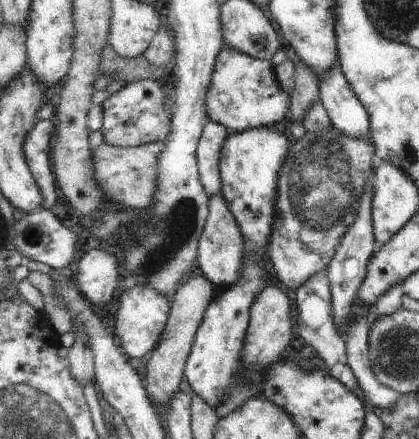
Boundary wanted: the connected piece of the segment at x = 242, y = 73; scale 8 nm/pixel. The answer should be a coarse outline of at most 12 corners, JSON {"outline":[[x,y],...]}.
{"outline":[[224,44],[208,119],[239,132],[281,123],[291,94],[273,63]]}

